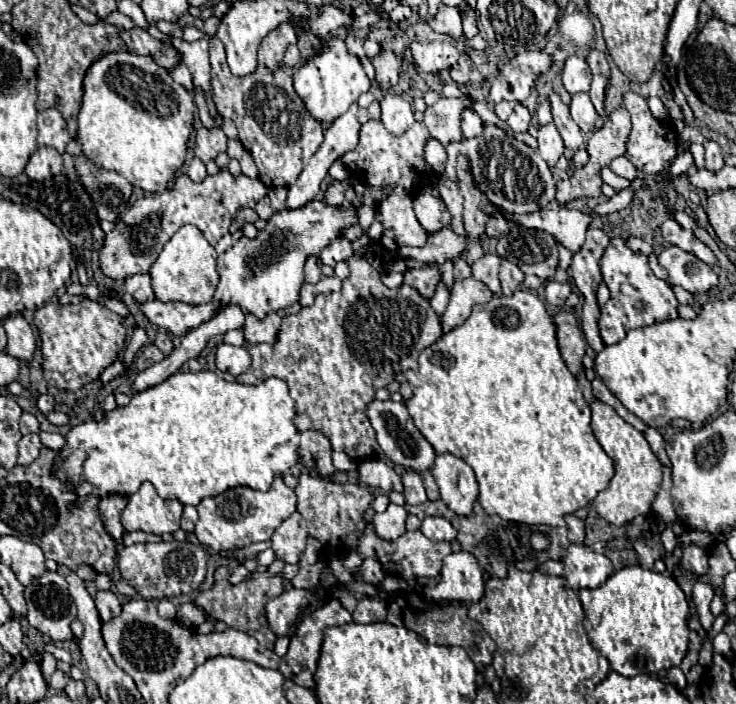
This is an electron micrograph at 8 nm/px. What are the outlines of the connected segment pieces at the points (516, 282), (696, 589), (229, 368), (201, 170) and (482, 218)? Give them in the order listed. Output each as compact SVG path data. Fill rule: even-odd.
M503 260L501 262L501 272L499 272L499 278L501 278L501 286L503 286L503 294L505 296L511 296L521 284L523 284L523 278L525 274L521 272L521 268L509 260Z
M695 582L693 586L693 602L695 608L697 608L697 614L699 614L699 620L701 620L701 626L709 632L711 626L713 626L713 620L715 616L711 614L710 604L715 596L715 591L711 584L705 584L705 582Z
M219 344L217 346L217 358L215 358L217 370L231 372L233 376L239 376L249 370L251 356L245 346L231 346L231 344Z
M193 158L191 166L189 166L189 172L187 172L187 176L189 176L193 182L201 182L201 180L205 180L205 176L207 176L207 172L205 172L205 164L203 164L201 160Z
M461 156L459 164L459 190L465 198L465 230L471 242L477 242L485 234L487 216L481 212L481 202L485 202L485 196L473 188L473 176L469 176L469 164L465 164L465 158Z

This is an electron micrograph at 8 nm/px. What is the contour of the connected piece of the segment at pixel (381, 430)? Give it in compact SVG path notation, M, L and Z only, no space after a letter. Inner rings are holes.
M373 400L367 408L367 416L377 432L377 442L383 448L383 452L391 458L393 464L401 464L407 470L415 472L425 472L431 470L433 460L435 460L435 450L433 446L425 440L425 436L419 432L419 428L413 424L411 414L407 412L407 406L403 402L381 402Z

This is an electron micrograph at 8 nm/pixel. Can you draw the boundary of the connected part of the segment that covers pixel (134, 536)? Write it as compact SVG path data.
M125 532L123 536L123 544L125 546L131 546L131 544L137 544L137 542L159 542L161 538L155 536L155 534L145 534L145 532Z

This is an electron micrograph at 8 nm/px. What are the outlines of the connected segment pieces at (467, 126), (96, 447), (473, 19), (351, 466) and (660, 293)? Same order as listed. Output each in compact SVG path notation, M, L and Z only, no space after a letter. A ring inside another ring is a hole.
M465 108L461 112L461 134L463 134L463 138L479 136L481 134L481 128L483 128L483 120L473 110Z
M211 370L197 374L177 372L165 382L133 394L127 406L105 412L101 420L73 426L65 434L67 444L61 452L55 452L51 474L61 482L71 480L77 504L83 504L87 496L131 496L145 480L155 486L163 500L179 500L191 506L197 506L205 496L217 496L235 486L267 492L273 476L285 474L299 462L299 432L293 424L293 416L295 402L289 396L287 384L279 378L267 378L257 386L243 386L239 382L227 382Z
M465 6L463 10L461 10L461 20L463 20L463 30L465 30L465 34L467 36L475 36L478 34L477 28L477 12L473 10L473 8L469 8L469 6Z
M333 452L333 466L341 472L349 472L357 468L357 464L349 456L345 456L345 452Z
M613 238L601 258L601 272L603 272L603 282L611 290L609 302L601 308L601 338L605 344L617 344L619 340L625 338L625 334L633 328L643 328L651 326L655 322L663 320L675 320L679 318L677 308L679 302L671 290L671 286L657 278L653 270L649 268L647 256L645 254L635 254L625 246L623 238Z

